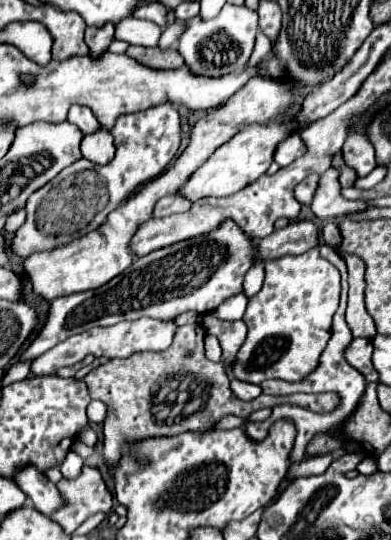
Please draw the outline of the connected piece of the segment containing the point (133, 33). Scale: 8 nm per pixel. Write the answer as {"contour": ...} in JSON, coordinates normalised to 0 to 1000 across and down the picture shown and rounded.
{"contour":[[[327,31],[294,48],[292,70],[384,89],[404,81],[412,63],[412,52],[394,41]]]}

